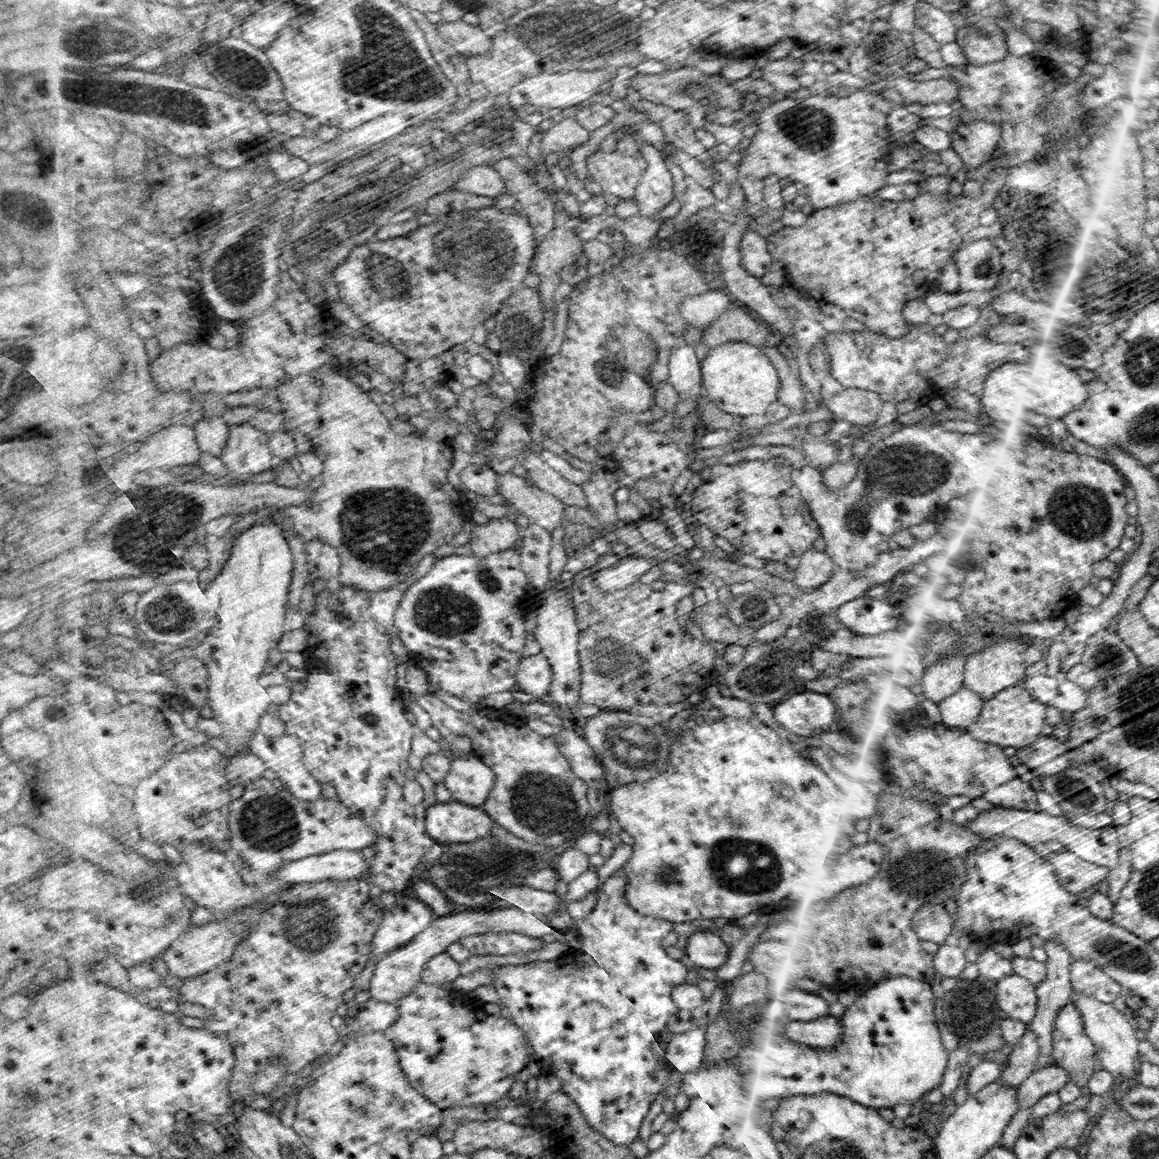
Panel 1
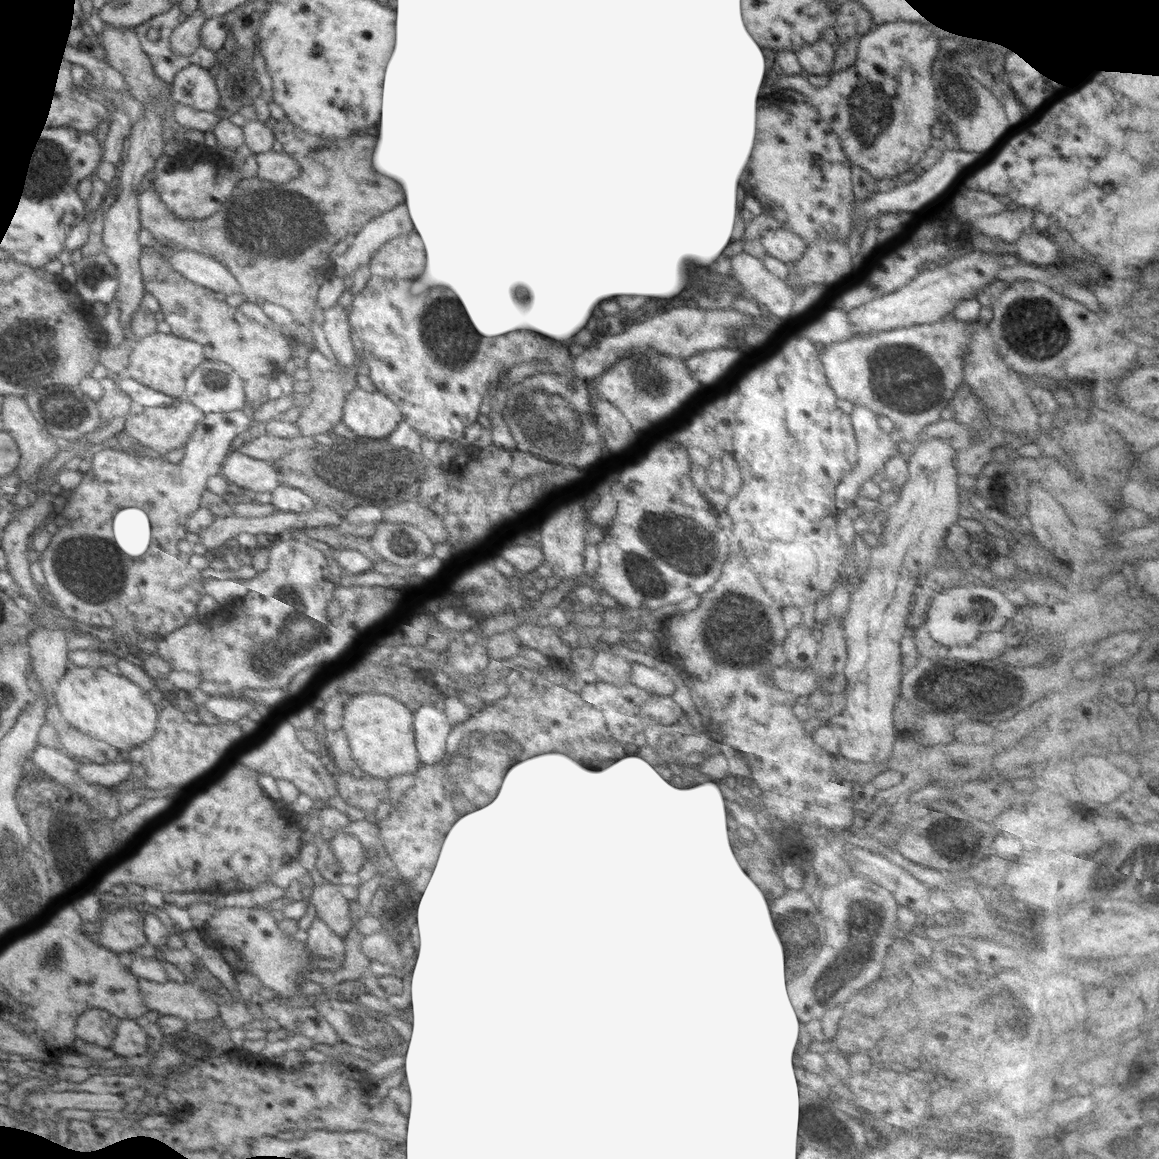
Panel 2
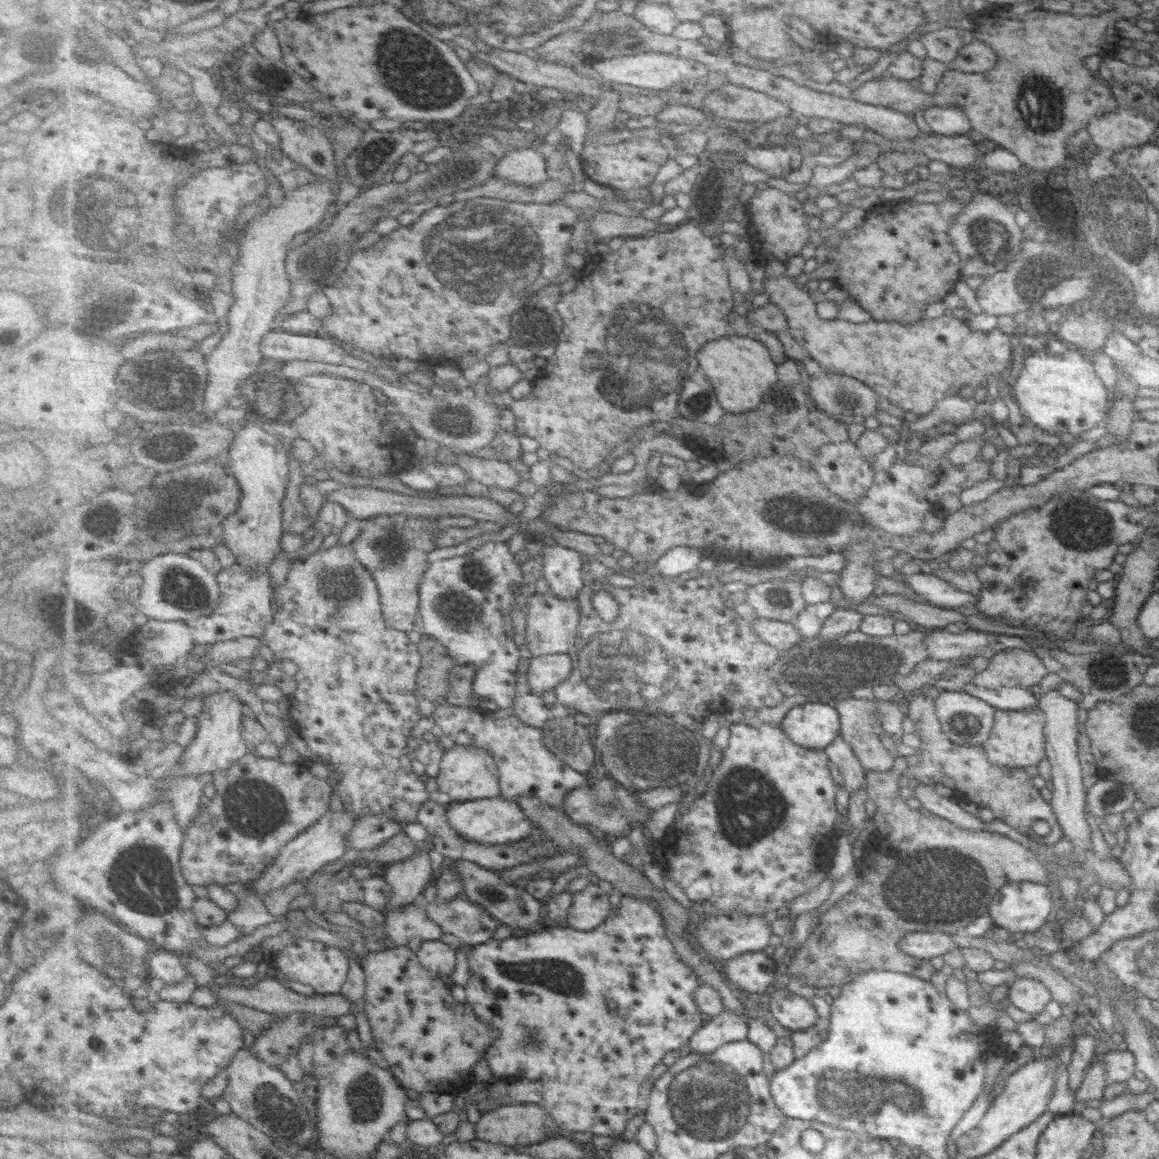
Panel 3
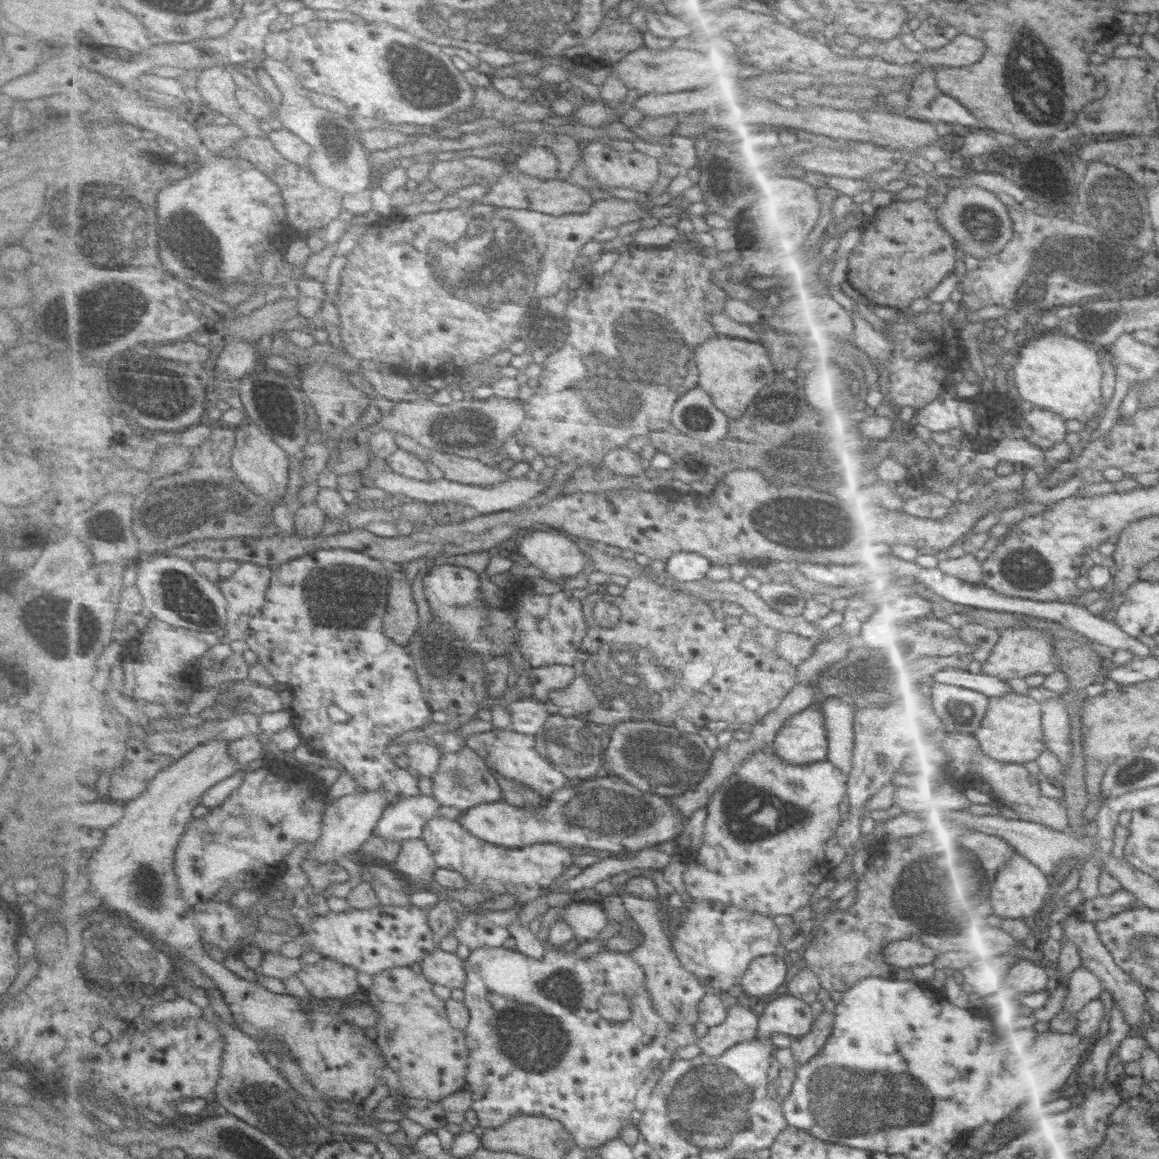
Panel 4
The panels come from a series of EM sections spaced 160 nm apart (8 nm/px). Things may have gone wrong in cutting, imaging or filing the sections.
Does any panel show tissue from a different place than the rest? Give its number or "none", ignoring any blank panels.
none

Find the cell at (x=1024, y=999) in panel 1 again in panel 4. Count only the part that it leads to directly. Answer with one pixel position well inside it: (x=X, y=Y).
(x=1028, y=976)

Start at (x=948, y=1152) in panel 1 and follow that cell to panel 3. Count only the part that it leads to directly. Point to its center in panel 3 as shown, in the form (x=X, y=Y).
(x=1029, y=1091)

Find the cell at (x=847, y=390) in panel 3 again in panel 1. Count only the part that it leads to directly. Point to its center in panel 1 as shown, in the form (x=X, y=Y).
(x=858, y=407)

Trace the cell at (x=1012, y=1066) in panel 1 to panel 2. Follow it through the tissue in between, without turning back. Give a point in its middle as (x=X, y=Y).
(x=183, y=39)

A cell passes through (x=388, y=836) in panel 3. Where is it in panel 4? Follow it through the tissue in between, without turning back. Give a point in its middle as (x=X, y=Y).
(x=408, y=821)

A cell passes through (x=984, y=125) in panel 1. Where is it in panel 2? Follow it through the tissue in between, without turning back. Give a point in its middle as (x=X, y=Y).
(x=121, y=932)

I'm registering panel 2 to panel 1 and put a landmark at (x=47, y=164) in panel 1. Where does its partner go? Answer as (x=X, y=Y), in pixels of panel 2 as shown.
(x=1040, y=1068)

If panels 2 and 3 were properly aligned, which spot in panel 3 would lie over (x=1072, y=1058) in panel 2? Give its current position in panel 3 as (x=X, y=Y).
(x=29, y=183)

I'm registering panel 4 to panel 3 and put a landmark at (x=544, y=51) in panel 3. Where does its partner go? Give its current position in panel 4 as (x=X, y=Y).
(x=547, y=60)

